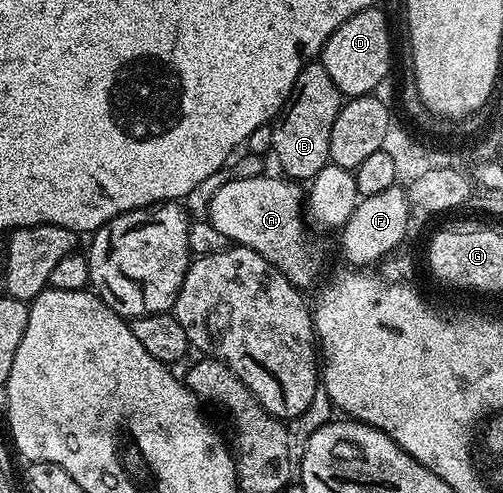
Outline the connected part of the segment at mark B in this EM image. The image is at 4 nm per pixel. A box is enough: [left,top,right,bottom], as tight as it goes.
[272,61,343,181]

